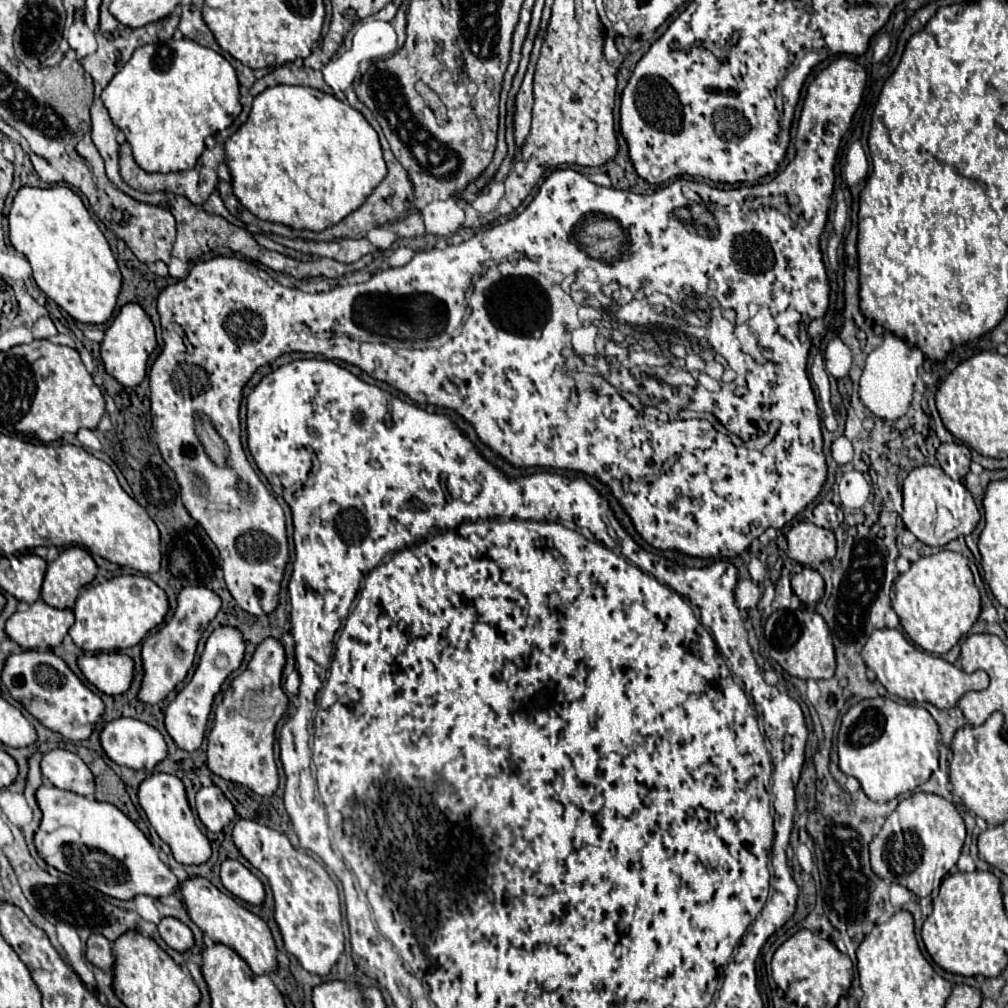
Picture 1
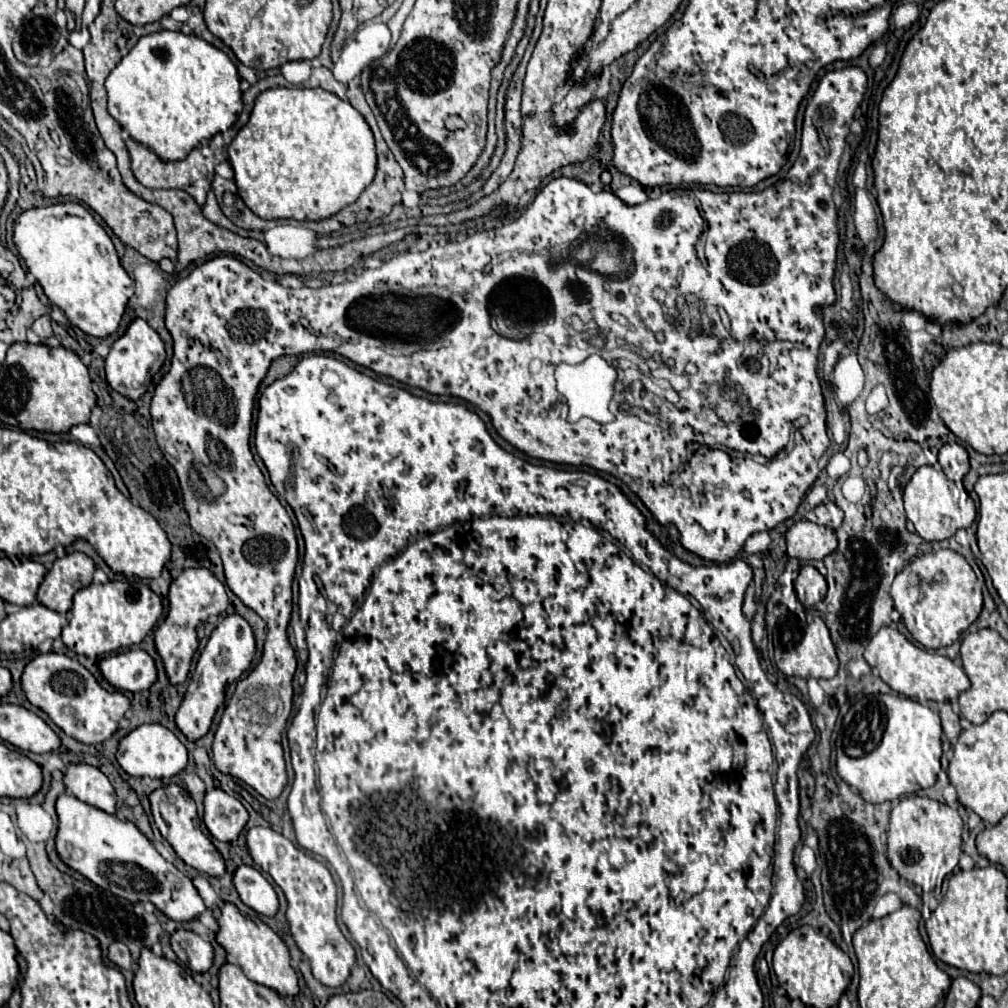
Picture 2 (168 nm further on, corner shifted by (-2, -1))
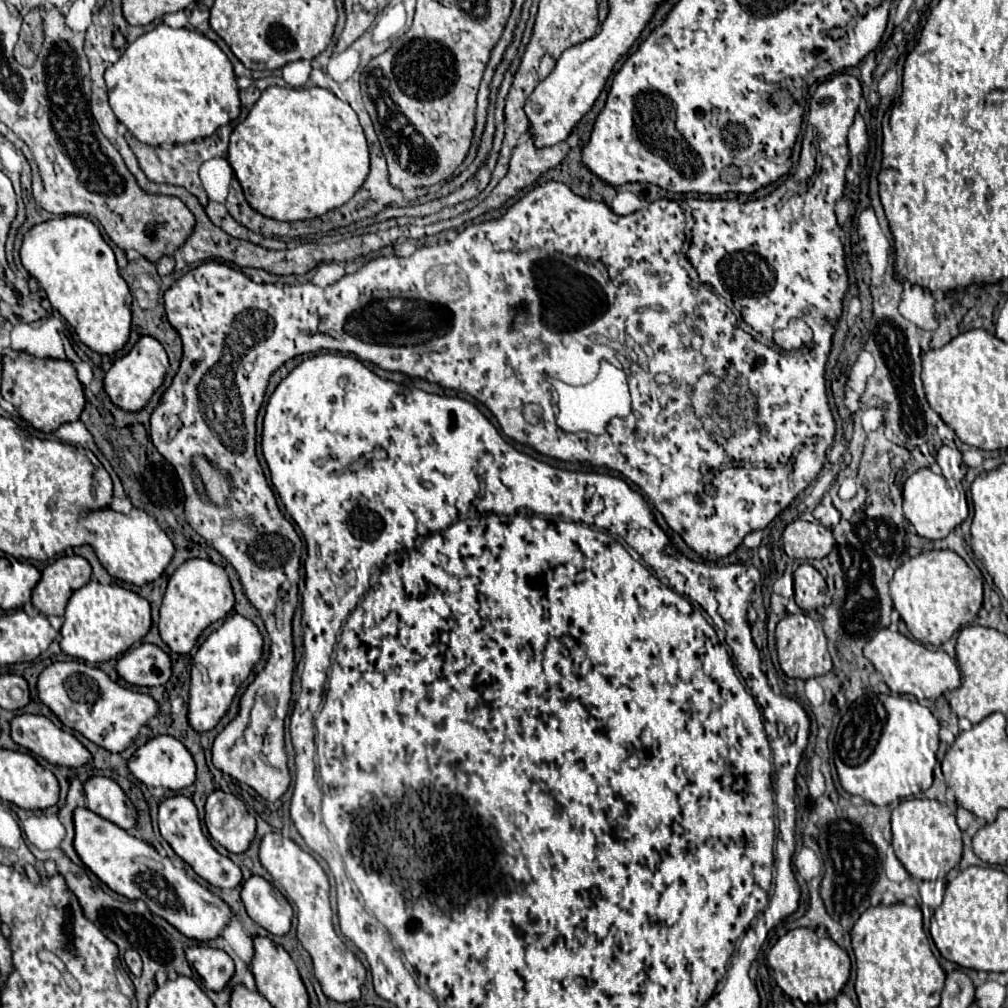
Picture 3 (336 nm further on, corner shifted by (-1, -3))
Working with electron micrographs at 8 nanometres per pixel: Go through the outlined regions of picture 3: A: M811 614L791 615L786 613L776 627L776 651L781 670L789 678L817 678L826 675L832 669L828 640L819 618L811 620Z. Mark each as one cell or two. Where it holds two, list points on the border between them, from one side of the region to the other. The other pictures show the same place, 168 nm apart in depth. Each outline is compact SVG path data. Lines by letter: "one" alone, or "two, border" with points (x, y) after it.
A: one

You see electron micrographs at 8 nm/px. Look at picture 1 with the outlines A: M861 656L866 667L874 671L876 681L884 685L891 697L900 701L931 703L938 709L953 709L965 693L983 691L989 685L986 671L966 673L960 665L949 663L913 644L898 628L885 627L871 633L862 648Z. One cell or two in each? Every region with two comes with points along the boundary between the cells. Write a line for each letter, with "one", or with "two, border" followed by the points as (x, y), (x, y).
A: one

